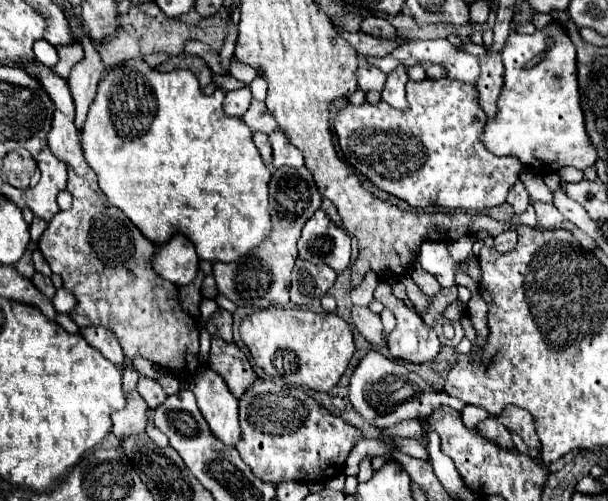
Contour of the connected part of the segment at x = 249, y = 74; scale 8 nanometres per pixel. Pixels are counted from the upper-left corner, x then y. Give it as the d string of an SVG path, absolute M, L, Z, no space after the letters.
M230 57L230 75L236 77L238 81L244 81L246 85L250 85L250 83L256 79L254 67L250 67L248 63L238 61L236 57Z

